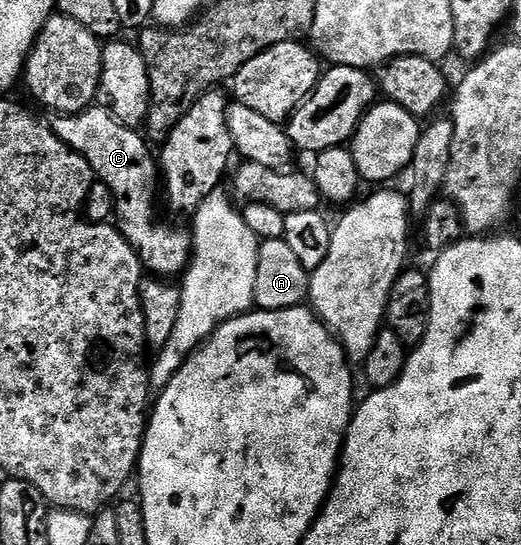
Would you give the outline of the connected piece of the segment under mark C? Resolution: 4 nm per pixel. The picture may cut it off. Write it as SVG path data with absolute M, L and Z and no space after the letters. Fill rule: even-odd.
M93 106L85 112L60 114L55 119L51 121L51 125L58 138L62 138L66 146L70 146L78 154L82 154L86 162L90 162L92 175L99 183L114 190L115 223L140 256L143 267L160 278L179 277L192 259L193 235L191 231L184 229L183 232L180 228L160 224L159 218L156 217L156 192L158 196L162 188L162 172L154 152L148 149L149 141L143 135L140 137L141 133L137 129L122 126L122 122L114 119L103 106ZM151 228L156 228L156 240L139 240L133 236L135 232L148 232Z

